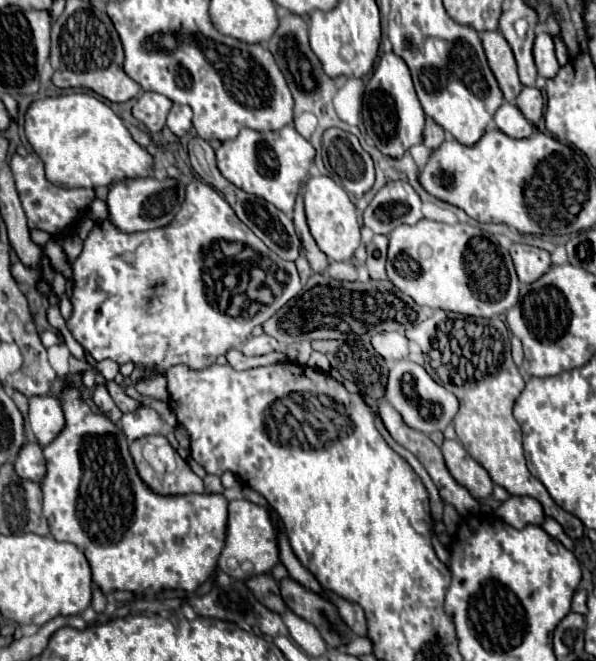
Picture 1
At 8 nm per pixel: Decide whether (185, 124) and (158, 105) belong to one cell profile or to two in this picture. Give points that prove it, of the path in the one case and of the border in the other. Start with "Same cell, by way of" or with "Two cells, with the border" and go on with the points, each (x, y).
Two cells, with the border (166, 125), (167, 115), (169, 114), (169, 111), (171, 110), (171, 107), (174, 104)

